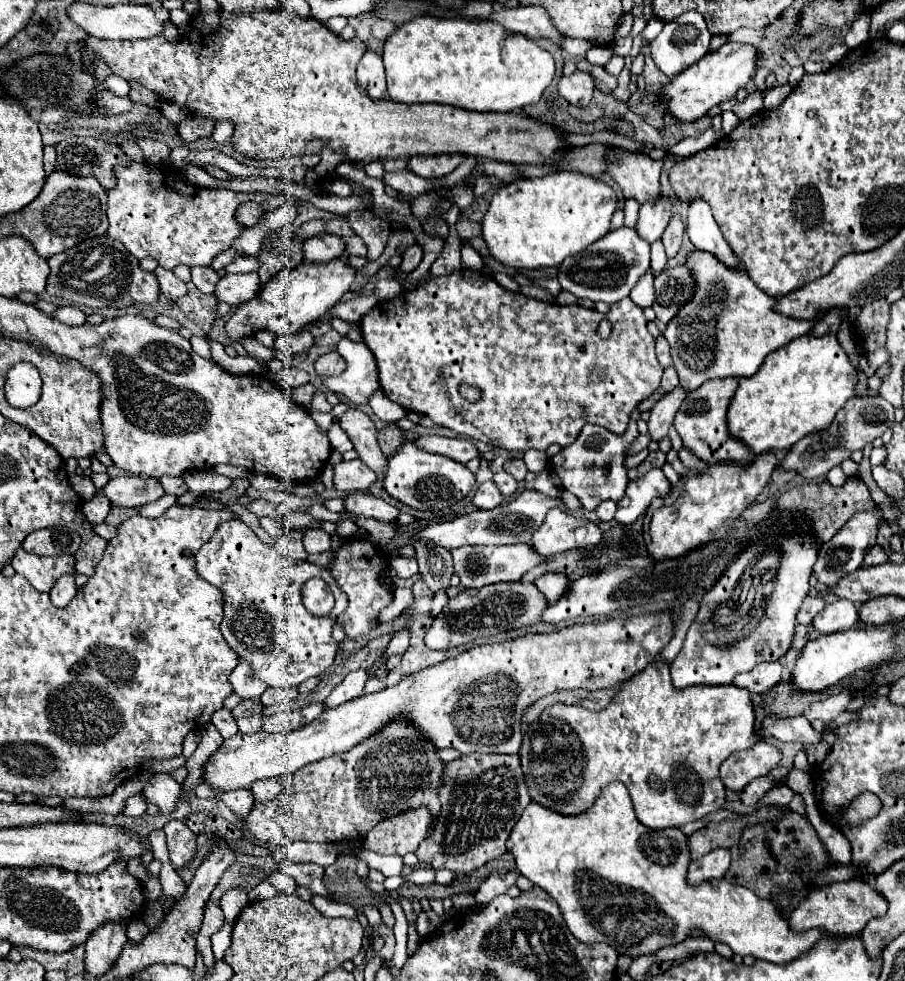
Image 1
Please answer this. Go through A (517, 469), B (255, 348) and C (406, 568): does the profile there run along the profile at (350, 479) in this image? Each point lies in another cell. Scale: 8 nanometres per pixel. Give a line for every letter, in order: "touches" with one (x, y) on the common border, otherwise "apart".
A: apart
B: apart
C: apart

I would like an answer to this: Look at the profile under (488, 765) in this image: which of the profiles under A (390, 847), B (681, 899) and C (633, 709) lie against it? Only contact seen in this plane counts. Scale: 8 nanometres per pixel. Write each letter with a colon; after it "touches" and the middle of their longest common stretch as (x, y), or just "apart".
A: touches (421, 842)
B: touches (514, 825)
C: touches (524, 777)

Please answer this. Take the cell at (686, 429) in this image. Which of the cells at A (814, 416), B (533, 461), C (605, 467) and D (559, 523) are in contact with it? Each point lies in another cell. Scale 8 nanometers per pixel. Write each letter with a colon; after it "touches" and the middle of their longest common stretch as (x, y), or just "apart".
A: touches (727, 424)
B: apart
C: apart
D: apart

